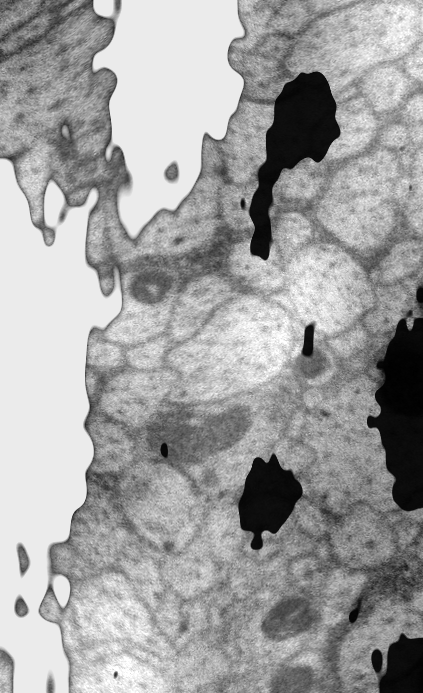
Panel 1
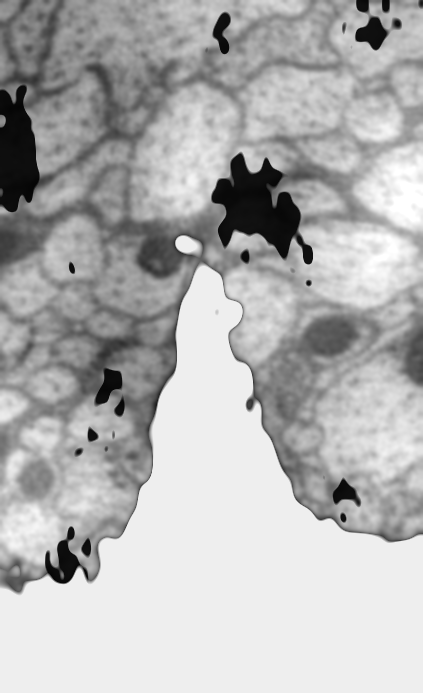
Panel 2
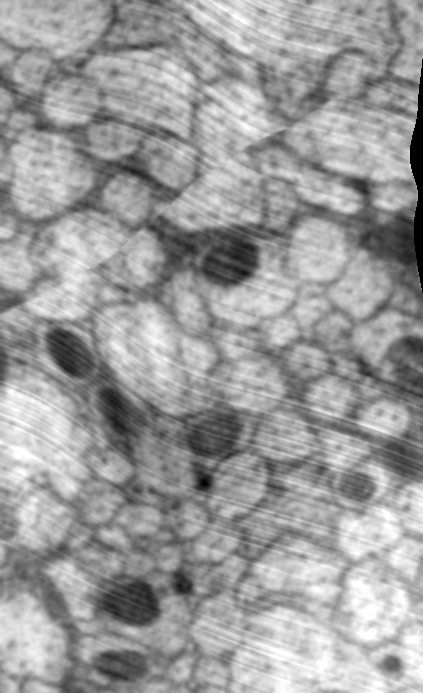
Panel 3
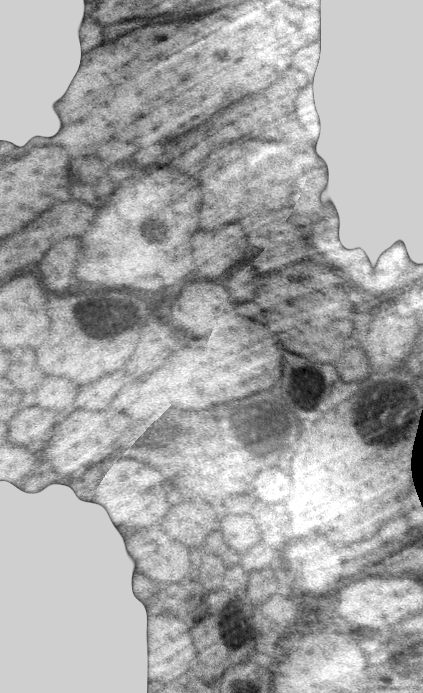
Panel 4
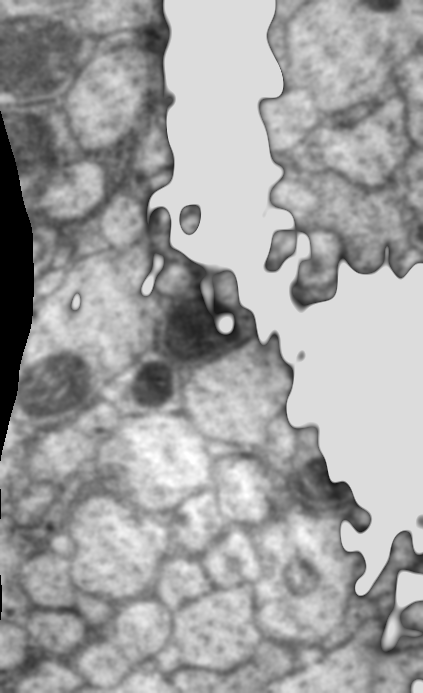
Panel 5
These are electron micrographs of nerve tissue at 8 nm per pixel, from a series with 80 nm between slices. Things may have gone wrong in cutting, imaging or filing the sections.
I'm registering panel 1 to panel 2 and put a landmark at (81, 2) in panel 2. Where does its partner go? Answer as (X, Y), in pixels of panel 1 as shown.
(20, 66)

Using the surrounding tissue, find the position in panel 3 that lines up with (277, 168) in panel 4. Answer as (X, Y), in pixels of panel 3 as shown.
(120, 72)

